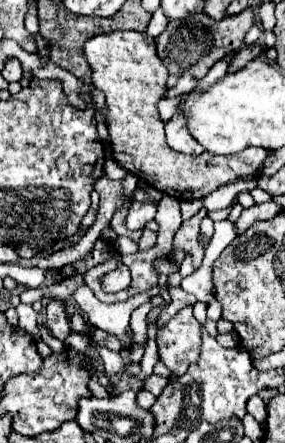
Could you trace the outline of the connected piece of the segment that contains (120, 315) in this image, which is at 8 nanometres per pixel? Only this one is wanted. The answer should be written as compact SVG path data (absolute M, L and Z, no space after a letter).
M80 286L74 292L74 300L82 308L82 312L86 314L90 324L114 334L116 338L120 338L122 346L128 348L126 330L128 330L128 322L130 322L130 312L134 312L138 306L142 306L146 300L150 300L150 296L154 296L158 292L160 292L160 288L154 286L142 294L128 298L126 302L104 304L104 302L98 302L98 298L92 294L92 290L88 286Z

